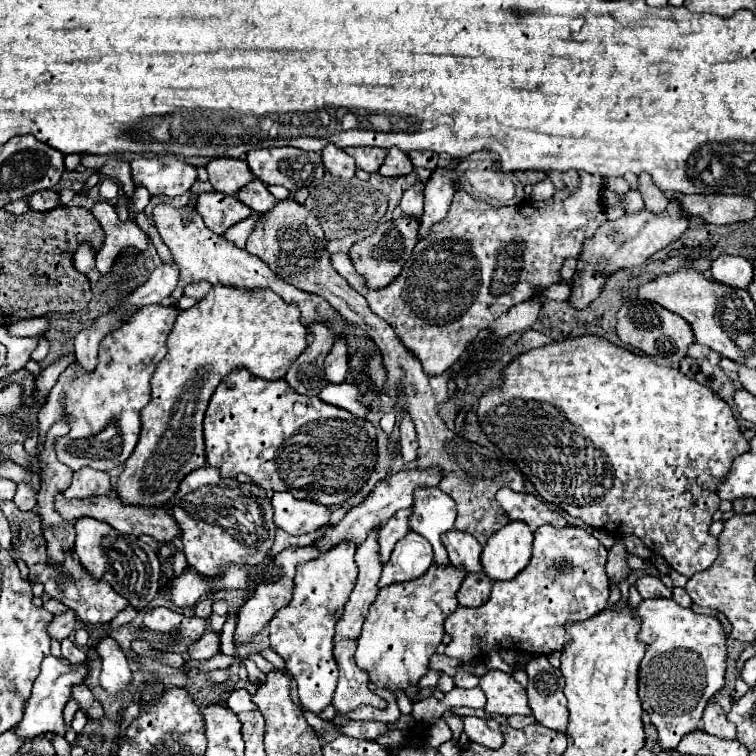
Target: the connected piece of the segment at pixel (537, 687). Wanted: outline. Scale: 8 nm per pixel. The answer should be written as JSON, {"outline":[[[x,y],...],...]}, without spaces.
{"outline":[[[536,655],[528,663],[528,703],[532,709],[532,715],[538,723],[544,727],[566,731],[568,725],[568,711],[566,711],[566,697],[562,693],[564,689],[564,677],[560,669],[552,667],[546,655]]]}

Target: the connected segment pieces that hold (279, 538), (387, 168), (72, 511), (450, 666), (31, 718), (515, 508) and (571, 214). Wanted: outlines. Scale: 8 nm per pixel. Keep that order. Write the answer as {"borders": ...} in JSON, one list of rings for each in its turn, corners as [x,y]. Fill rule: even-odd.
{"borders":[[[[278,529],[278,531],[276,531],[276,541],[274,541],[274,545],[272,545],[272,549],[270,549],[268,555],[278,555],[280,551],[284,551],[284,549],[288,549],[288,547],[304,547],[304,545],[312,543],[316,537],[320,537],[320,531],[292,537],[292,535],[288,535],[286,531]]],[[[390,147],[384,165],[380,167],[380,175],[384,177],[398,177],[398,175],[408,175],[410,171],[414,171],[410,157],[400,151],[398,147]]],[[[62,493],[56,495],[54,499],[54,509],[66,519],[66,521],[74,521],[78,517],[94,517],[94,519],[100,519],[108,525],[112,525],[116,531],[120,533],[128,533],[128,535],[150,535],[154,537],[156,541],[160,543],[168,543],[172,541],[176,535],[180,535],[180,525],[178,521],[172,517],[172,513],[164,507],[158,507],[158,509],[146,509],[146,507],[124,507],[120,503],[118,497],[86,497],[86,499],[66,499]]],[[[436,653],[436,655],[430,657],[430,667],[432,667],[432,669],[438,669],[438,671],[450,675],[450,677],[454,677],[454,675],[458,673],[460,665],[462,665],[462,663],[460,663],[458,659],[452,659],[452,657],[448,657],[448,655]]],[[[48,655],[42,661],[42,671],[36,677],[36,683],[32,687],[32,695],[30,695],[30,699],[24,705],[22,721],[14,727],[16,737],[28,741],[28,739],[34,739],[34,737],[38,737],[40,733],[46,733],[46,731],[56,731],[56,733],[64,735],[66,733],[66,725],[64,725],[64,719],[62,719],[64,705],[72,699],[72,685],[82,683],[86,675],[88,675],[88,665],[86,663],[80,663],[80,665],[74,665],[74,667],[66,667],[54,655]]],[[[504,487],[496,493],[496,501],[502,505],[502,509],[508,513],[512,521],[524,521],[532,531],[536,531],[540,525],[546,525],[546,523],[554,527],[566,525],[562,511],[552,509],[546,501],[536,499],[534,495],[516,493]]],[[[582,171],[580,187],[576,189],[576,193],[556,191],[550,201],[522,203],[516,207],[504,207],[494,211],[484,201],[472,199],[466,191],[458,189],[454,193],[452,211],[448,211],[444,223],[440,223],[440,227],[436,227],[436,231],[432,231],[428,239],[416,243],[396,283],[380,291],[368,291],[364,287],[364,281],[352,267],[348,255],[334,253],[330,255],[330,263],[358,293],[366,297],[370,309],[392,325],[400,341],[422,361],[426,375],[440,375],[452,363],[456,363],[466,343],[472,341],[480,329],[488,329],[502,313],[506,313],[520,301],[528,301],[536,291],[544,291],[550,285],[562,281],[562,261],[566,257],[578,257],[584,247],[584,241],[592,239],[596,229],[606,221],[600,191],[602,177]],[[524,205],[530,205],[532,209],[536,209],[536,213],[520,213]]]]}

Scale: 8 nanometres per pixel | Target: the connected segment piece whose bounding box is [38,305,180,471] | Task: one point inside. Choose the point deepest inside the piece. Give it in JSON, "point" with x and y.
{"point":[102,407]}

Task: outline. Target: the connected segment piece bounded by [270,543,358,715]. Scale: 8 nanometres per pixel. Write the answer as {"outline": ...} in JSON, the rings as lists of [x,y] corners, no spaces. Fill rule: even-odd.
{"outline":[[[340,543],[340,547],[328,551],[328,555],[320,555],[318,559],[312,559],[308,563],[300,563],[296,567],[296,579],[294,579],[296,587],[292,601],[288,603],[288,607],[280,609],[270,623],[270,647],[286,661],[288,673],[296,679],[300,705],[316,715],[320,715],[324,707],[332,703],[332,695],[338,683],[338,667],[332,657],[332,635],[334,635],[334,625],[344,611],[344,603],[348,601],[352,585],[356,583],[358,567],[354,563],[354,551],[356,551],[354,543]]]}

